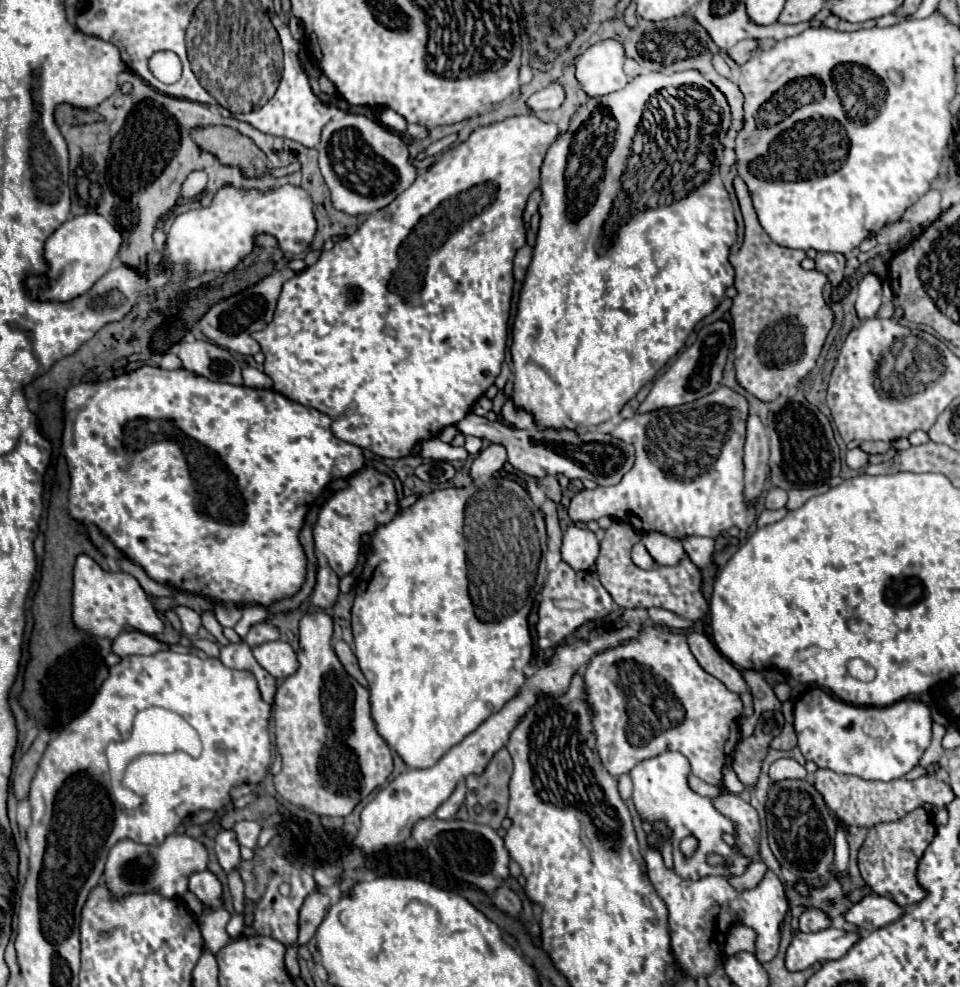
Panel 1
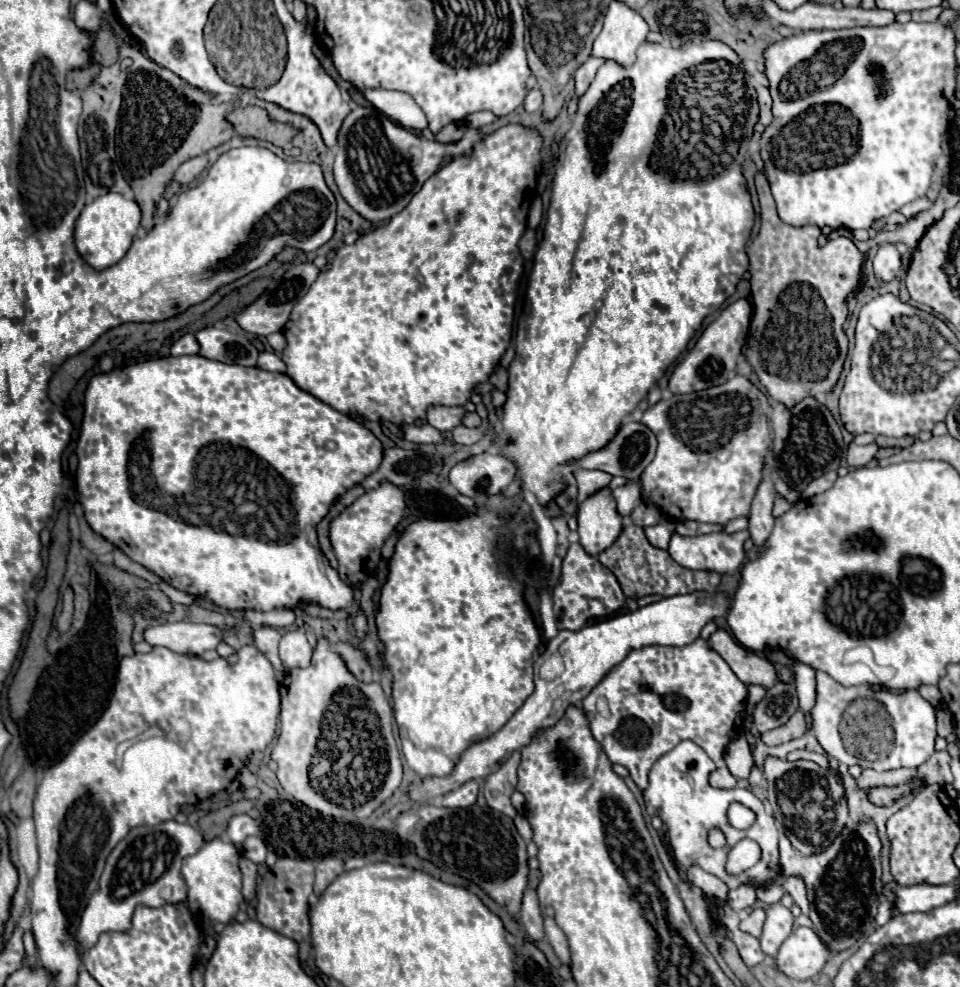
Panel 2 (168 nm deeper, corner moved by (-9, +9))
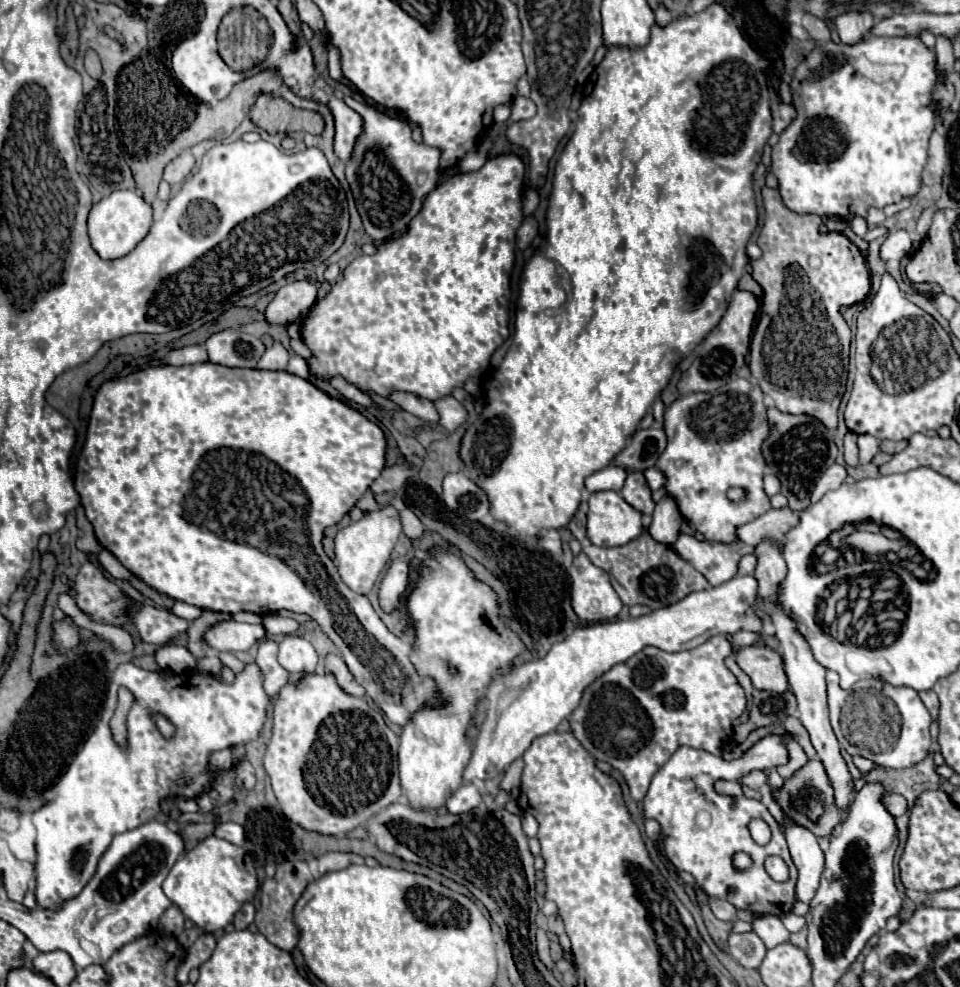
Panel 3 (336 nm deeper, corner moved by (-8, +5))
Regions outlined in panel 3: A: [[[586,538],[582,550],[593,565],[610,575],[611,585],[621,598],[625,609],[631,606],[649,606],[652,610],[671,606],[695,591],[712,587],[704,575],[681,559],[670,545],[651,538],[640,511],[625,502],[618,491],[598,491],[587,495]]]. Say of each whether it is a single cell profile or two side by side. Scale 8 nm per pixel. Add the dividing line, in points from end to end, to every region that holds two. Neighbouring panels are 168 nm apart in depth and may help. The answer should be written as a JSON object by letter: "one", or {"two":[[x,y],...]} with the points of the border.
{"A":{"two":[[645,530],[618,546],[596,546],[587,541]]}}

